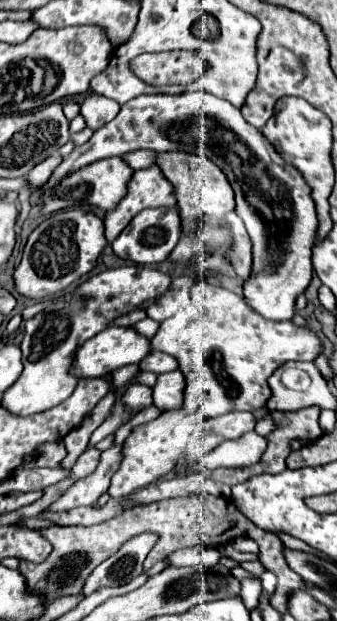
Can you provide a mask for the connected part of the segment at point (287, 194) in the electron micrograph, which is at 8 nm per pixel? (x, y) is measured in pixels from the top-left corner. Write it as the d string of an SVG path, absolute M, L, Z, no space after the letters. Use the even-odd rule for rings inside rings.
M207 91L139 95L121 107L117 119L97 129L85 145L73 149L45 187L53 187L57 179L97 159L125 155L135 149L205 155L225 173L235 191L235 213L243 219L253 241L253 271L243 285L243 299L263 319L291 319L295 315L297 295L301 295L311 281L311 249L315 245L317 215L313 199L309 197L309 185L277 155L263 133L249 127L237 107Z

